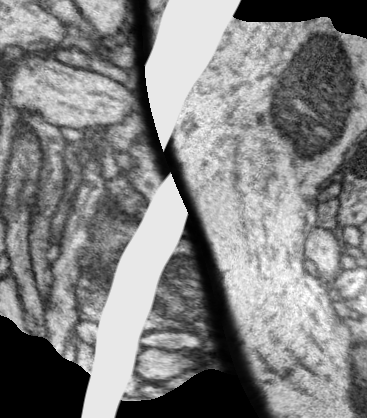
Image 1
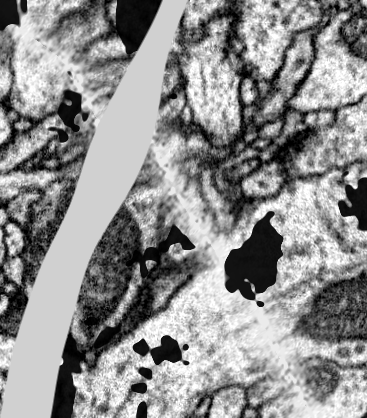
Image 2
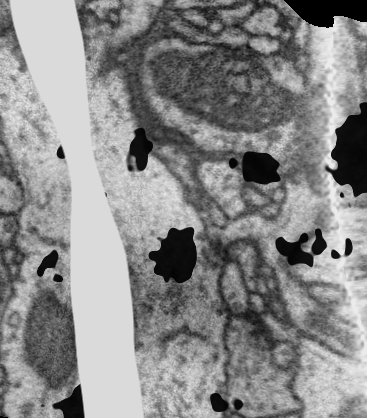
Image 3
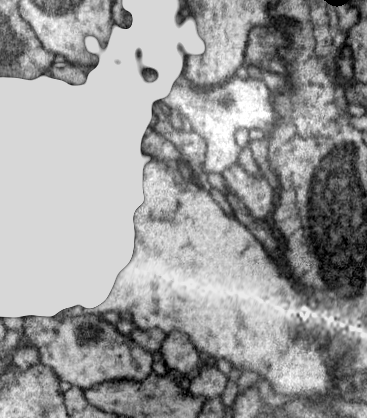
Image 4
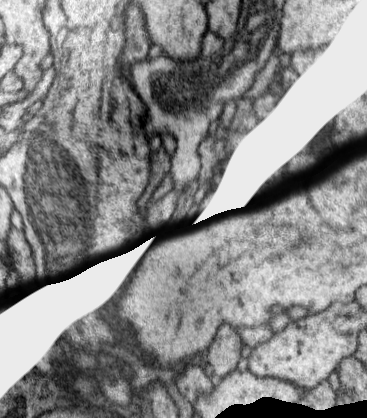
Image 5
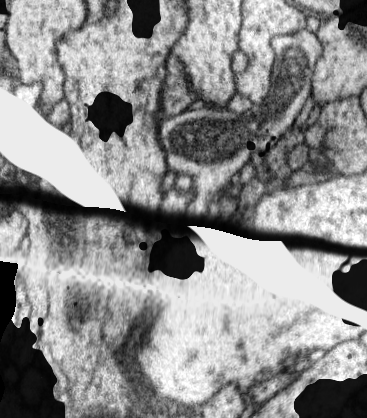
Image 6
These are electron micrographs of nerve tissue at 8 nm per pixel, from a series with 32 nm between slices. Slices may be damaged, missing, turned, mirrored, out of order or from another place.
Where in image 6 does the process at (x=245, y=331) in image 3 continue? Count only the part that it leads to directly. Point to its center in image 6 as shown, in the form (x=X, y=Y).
(x=351, y=143)

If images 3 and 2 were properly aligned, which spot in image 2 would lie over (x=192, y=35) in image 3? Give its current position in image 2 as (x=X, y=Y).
(x=16, y=304)

